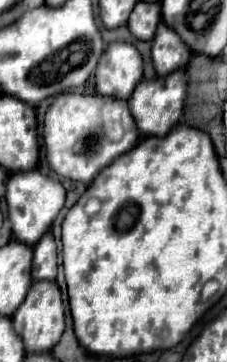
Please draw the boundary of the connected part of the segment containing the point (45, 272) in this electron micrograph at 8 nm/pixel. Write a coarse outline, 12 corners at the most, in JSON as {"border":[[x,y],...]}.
{"border":[[45,233],[33,247],[33,281],[55,281],[57,245]]}

